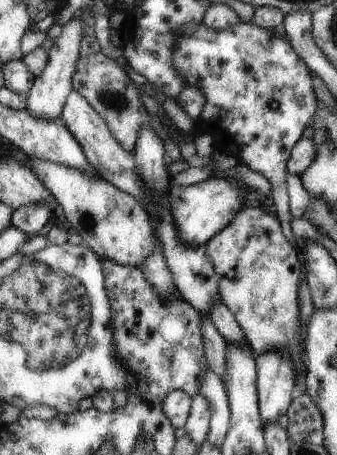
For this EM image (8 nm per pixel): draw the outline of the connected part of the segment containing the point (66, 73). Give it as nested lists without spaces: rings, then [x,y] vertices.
[[[72,17],[62,25],[60,36],[54,38],[53,46],[48,50],[48,63],[44,71],[35,77],[30,91],[25,94],[25,112],[36,119],[60,118],[62,116],[63,105],[67,95],[71,92],[71,77],[75,70],[79,43],[83,38],[81,30],[84,27],[82,20]]]

